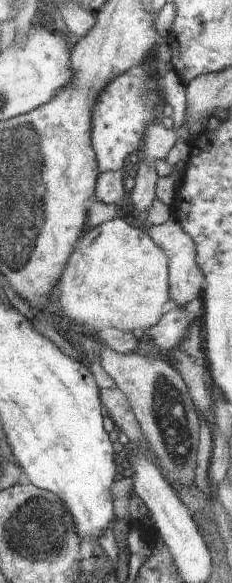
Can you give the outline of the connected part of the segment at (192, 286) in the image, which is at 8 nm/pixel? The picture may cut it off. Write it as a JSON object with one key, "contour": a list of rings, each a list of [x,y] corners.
{"contour":[[[173,217],[161,225],[147,227],[146,230],[169,259],[169,299],[177,307],[186,307],[197,301],[203,295],[201,285],[205,282],[205,276],[196,260],[196,243]]]}

